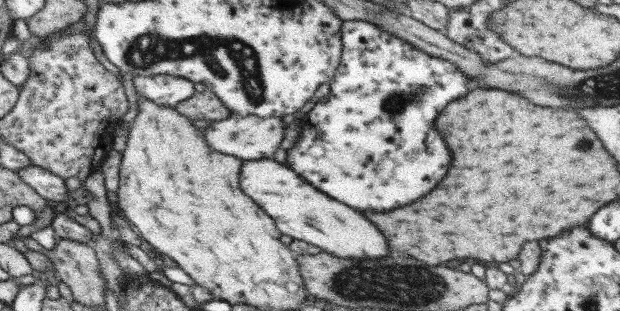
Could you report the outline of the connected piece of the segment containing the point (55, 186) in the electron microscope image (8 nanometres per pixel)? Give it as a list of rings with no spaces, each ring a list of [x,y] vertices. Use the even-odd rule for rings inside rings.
[[[30,164],[17,171],[20,179],[27,183],[35,192],[44,199],[64,201],[68,199],[68,190],[65,186],[65,179],[58,177],[55,173],[43,167]]]

